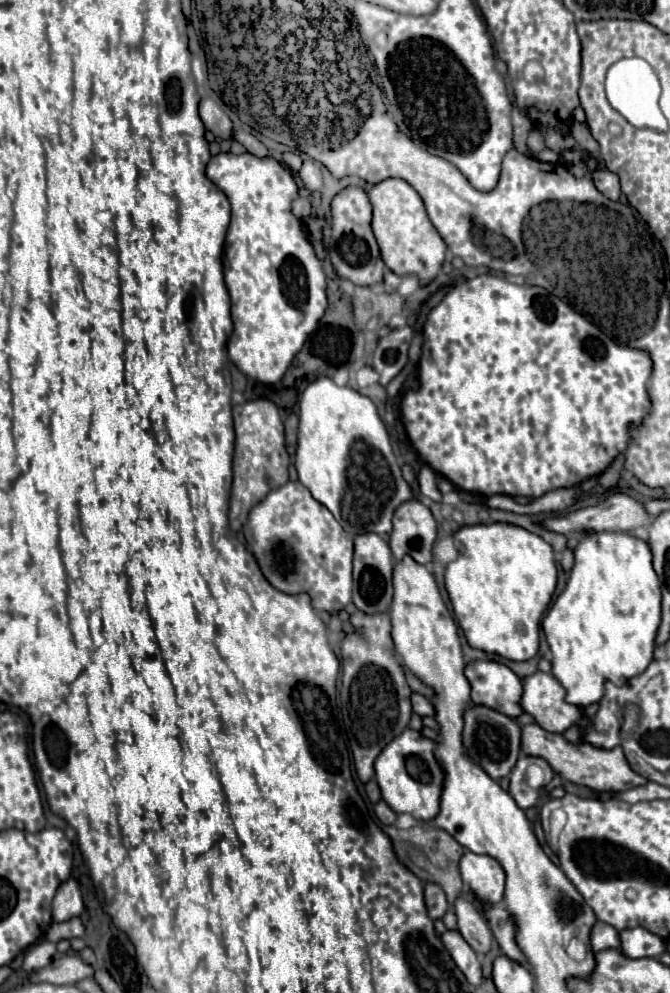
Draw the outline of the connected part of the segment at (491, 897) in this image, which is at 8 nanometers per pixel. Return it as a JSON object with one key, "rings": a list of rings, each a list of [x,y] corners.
{"rings":[[[465,852],[459,860],[459,870],[463,882],[485,902],[499,904],[505,890],[505,872],[501,864],[483,854]]]}

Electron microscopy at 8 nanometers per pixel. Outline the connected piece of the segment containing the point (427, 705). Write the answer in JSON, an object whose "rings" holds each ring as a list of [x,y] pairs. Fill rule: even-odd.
{"rings":[[[413,694],[411,696],[411,704],[413,704],[413,712],[417,712],[419,716],[435,716],[435,708],[425,696]]]}

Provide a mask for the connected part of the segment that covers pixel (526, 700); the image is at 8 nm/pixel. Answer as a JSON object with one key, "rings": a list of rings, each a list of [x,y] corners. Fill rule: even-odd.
{"rings":[[[535,672],[523,680],[525,692],[521,704],[525,712],[533,714],[537,724],[547,732],[563,734],[571,726],[579,726],[581,734],[589,726],[587,716],[581,706],[571,706],[565,702],[565,690],[555,680],[553,674]]]}

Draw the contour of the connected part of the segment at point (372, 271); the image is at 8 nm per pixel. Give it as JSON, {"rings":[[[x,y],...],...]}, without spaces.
{"rings":[[[347,186],[331,200],[331,238],[327,242],[327,250],[339,278],[351,280],[357,286],[373,286],[383,282],[385,262],[371,232],[371,202],[363,188]]]}

